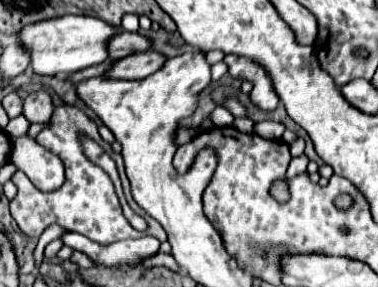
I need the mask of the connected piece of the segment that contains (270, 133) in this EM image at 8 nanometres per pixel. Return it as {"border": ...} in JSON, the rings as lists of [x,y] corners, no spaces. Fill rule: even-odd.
{"border":[[[262,121],[257,123],[256,125],[254,124],[253,130],[257,135],[267,139],[280,139],[284,132],[282,125],[277,124],[274,121]]]}

